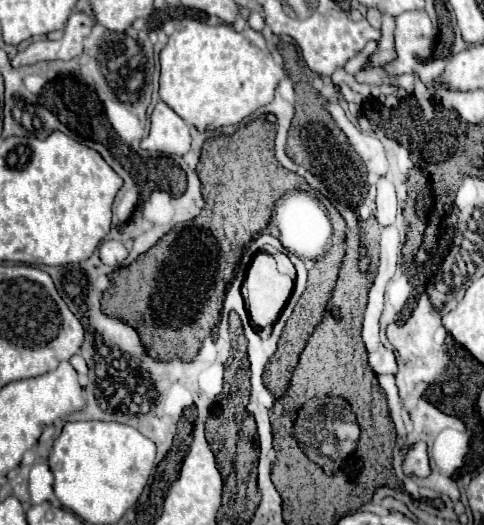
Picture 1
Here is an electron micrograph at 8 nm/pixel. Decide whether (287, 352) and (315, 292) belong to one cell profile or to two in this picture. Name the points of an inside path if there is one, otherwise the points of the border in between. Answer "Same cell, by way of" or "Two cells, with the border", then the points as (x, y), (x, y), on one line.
Same cell, by way of (293, 350)

